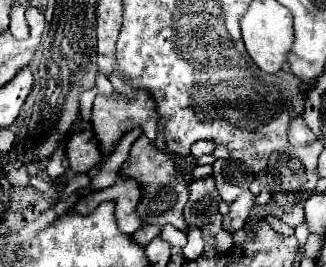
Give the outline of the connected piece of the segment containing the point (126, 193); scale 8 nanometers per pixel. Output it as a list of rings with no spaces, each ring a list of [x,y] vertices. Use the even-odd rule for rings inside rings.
[[[118,179],[112,187],[86,195],[86,213],[92,213],[102,201],[114,201],[120,231],[132,235],[142,227],[142,217],[138,215],[138,203],[142,195],[144,191],[136,179]]]

